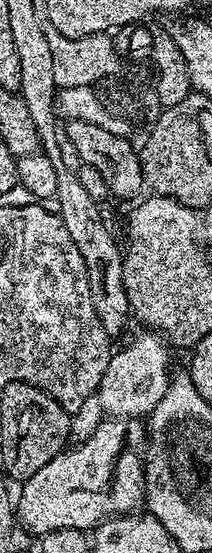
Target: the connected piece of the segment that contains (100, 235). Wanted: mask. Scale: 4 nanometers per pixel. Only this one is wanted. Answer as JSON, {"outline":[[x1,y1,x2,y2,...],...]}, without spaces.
{"outline":[[54,126,49,130,48,137,50,137,51,149,49,148,47,155,54,165,54,172,57,176,57,189,54,195,57,213,86,264,90,300,93,301,94,312,98,312,98,320,102,328,106,328,110,336,117,336,116,334,123,332,124,325,130,322,129,300,126,298,125,282,122,280,123,253,121,247,118,242,116,244,111,232,104,224,99,203,92,200,80,180,79,171,82,163,75,147,70,145,67,131]]}

